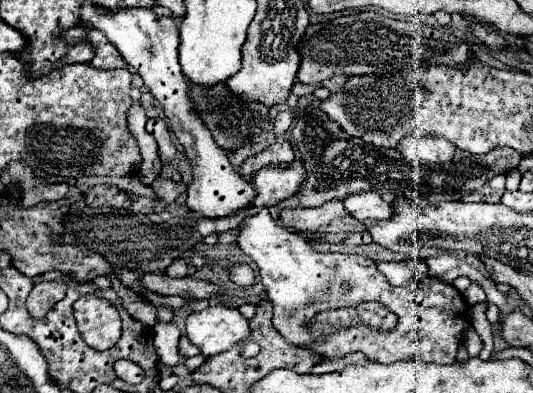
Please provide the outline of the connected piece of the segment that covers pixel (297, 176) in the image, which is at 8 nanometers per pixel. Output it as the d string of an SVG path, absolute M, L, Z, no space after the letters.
M299 162L285 166L265 166L253 176L253 188L257 192L255 202L247 208L249 214L257 214L261 208L275 206L291 196L295 196L305 182L305 168Z

